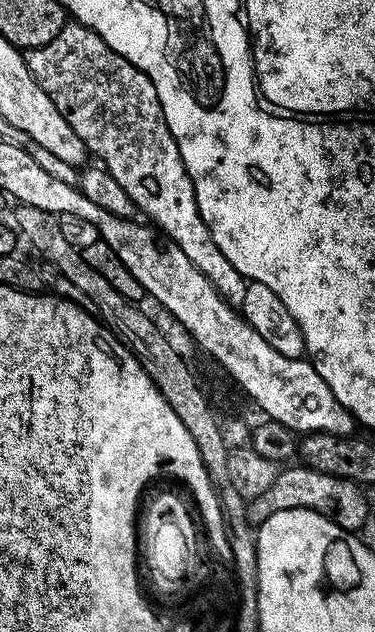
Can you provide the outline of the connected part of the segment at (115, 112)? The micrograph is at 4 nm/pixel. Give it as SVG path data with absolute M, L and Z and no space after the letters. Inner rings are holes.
M75 21L66 24L51 44L28 51L27 61L63 120L75 128L75 136L83 140L90 155L119 180L119 188L127 192L138 211L180 248L234 308L240 307L247 279L219 252L219 244L211 240L211 232L203 224L203 216L199 216L189 173L179 156L175 136L167 128L153 81L119 56L94 30Z

